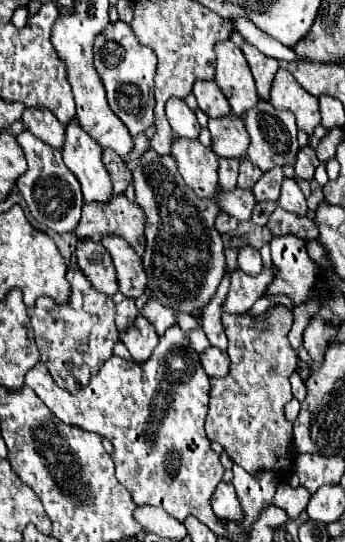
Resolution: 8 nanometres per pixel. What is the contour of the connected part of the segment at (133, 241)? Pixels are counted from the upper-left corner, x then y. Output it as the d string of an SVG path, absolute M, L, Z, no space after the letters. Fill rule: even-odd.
M122 194L112 196L106 204L84 204L82 220L74 232L78 238L90 238L92 234L118 234L142 256L146 244L144 220L146 216L142 208Z

